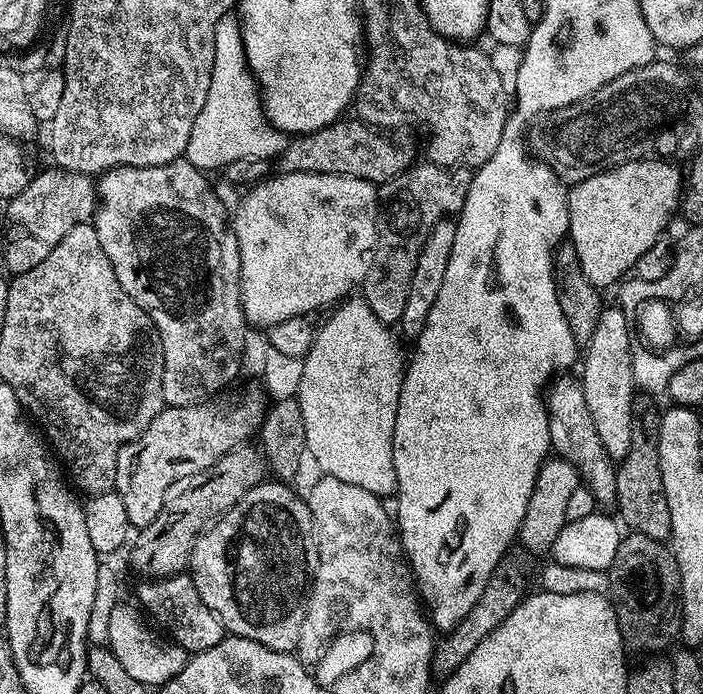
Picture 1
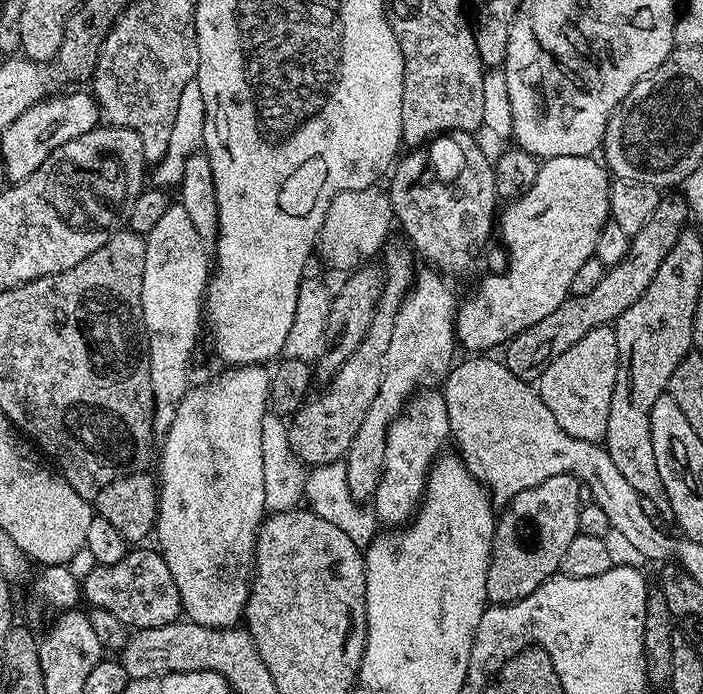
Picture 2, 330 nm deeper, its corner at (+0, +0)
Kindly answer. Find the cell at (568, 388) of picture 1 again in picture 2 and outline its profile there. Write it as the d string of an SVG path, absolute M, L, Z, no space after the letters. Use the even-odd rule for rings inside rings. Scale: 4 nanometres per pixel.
M445 132L419 148L405 151L395 161L390 172L392 185L386 188L395 223L408 235L407 243L419 255L421 252L426 259L433 260L437 264L433 265L449 277L464 276L475 270L476 251L486 247L492 236L494 240L494 225L498 220L496 170L476 139L470 132Z

